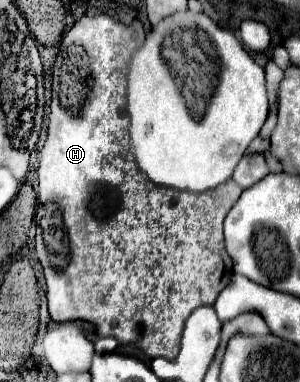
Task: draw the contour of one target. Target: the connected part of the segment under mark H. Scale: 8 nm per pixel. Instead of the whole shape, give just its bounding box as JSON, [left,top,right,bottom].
[38,16,232,360]

